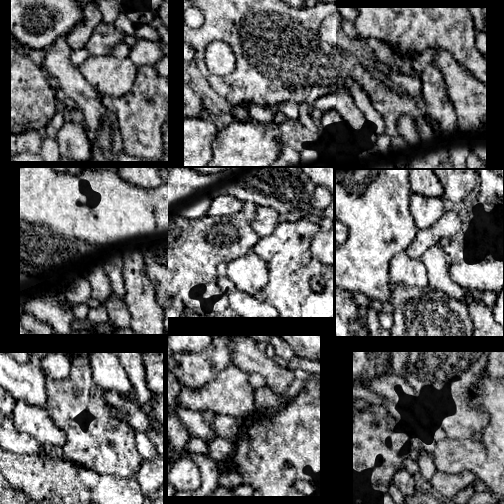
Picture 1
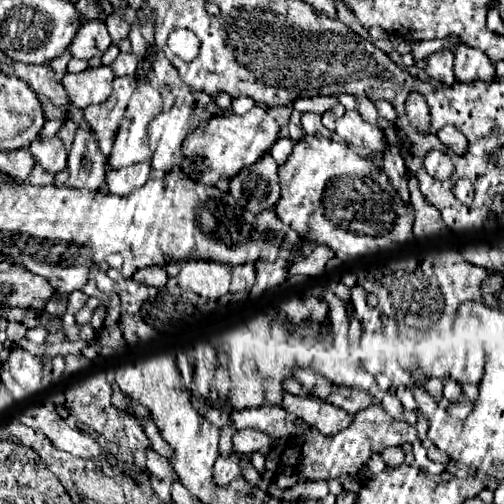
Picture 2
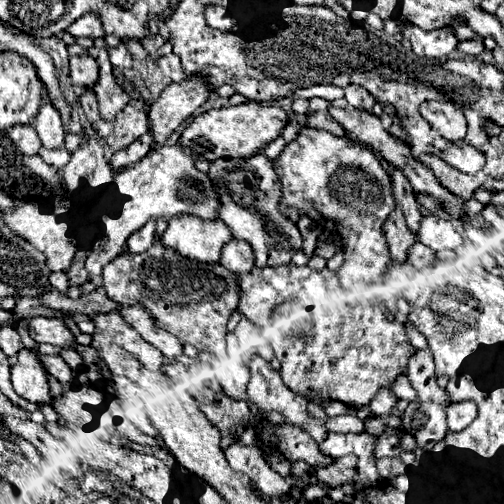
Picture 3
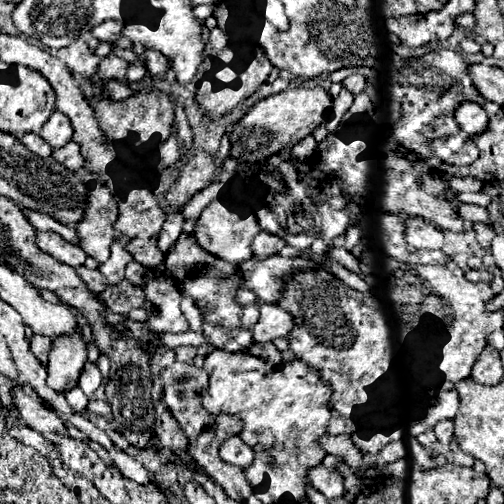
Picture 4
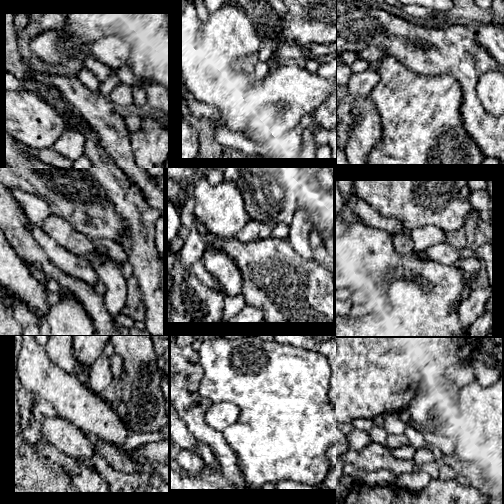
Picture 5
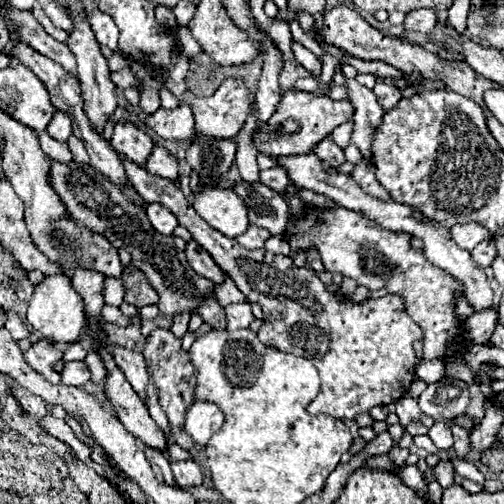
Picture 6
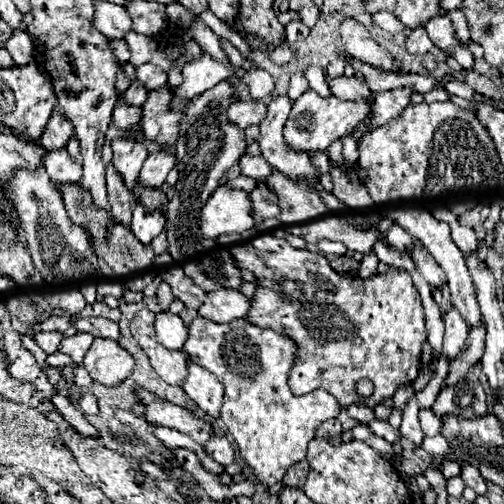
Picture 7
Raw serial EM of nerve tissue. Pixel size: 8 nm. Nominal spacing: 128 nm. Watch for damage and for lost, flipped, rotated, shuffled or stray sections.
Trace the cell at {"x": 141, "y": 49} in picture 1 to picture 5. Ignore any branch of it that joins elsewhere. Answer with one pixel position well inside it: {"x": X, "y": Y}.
{"x": 159, "y": 98}

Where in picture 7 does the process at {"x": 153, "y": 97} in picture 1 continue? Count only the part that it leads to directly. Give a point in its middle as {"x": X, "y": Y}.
{"x": 130, "y": 156}

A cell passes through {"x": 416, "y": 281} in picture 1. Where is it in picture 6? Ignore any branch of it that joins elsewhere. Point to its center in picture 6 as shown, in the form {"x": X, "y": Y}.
{"x": 368, "y": 113}

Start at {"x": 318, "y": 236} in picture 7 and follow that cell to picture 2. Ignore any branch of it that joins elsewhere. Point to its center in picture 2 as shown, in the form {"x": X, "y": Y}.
{"x": 418, "y": 292}

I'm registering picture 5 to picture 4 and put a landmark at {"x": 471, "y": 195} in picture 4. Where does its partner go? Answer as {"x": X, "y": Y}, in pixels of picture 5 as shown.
{"x": 469, "y": 198}

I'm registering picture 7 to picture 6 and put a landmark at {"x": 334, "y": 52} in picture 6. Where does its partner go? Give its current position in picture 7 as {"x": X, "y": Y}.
{"x": 338, "y": 60}

